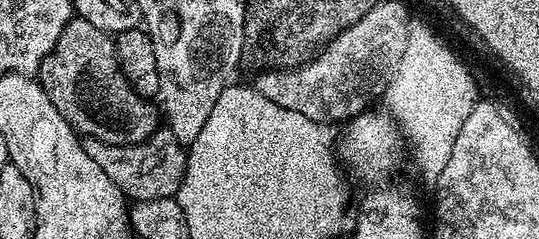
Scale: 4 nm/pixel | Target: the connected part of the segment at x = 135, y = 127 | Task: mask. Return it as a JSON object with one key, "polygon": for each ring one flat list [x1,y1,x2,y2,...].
{"polygon":[[73,17,63,29,61,36,58,37,57,44,54,45,53,51,45,57,41,62,38,72,38,82,42,90,50,89,50,87,64,87,64,85,56,85,60,81,46,81,46,79,62,79,64,83,68,83,66,87,82,87,82,99,84,105,88,105,94,111,94,121,88,125,88,121,84,123,84,128,79,131,79,134,84,137,111,139,113,143,144,143,158,129,159,122,154,120,152,108,144,106,139,99,135,99,132,92,120,79,117,74,116,62,113,62,112,48,115,47,115,38,109,32,98,29,94,25,90,25,90,21]]}

